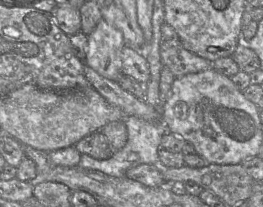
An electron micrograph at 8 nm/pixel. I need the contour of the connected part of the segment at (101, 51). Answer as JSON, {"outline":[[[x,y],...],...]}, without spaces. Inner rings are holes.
{"outline":[[[101,19],[87,39],[84,64],[101,76],[118,83],[123,75],[121,52],[125,41],[122,32]]]}

